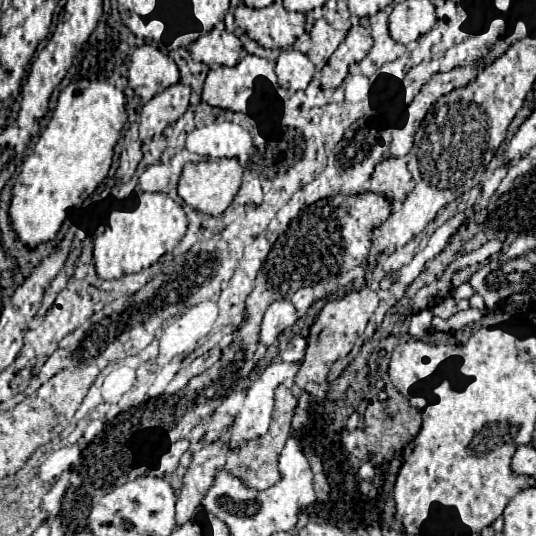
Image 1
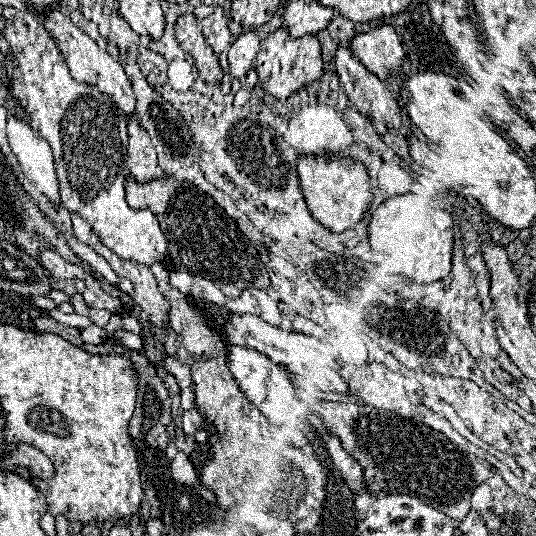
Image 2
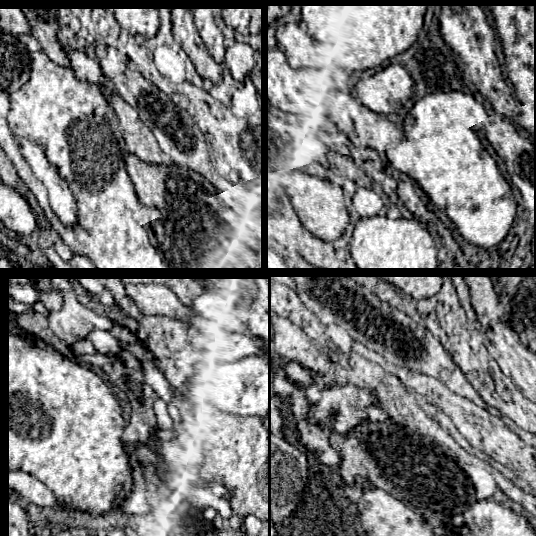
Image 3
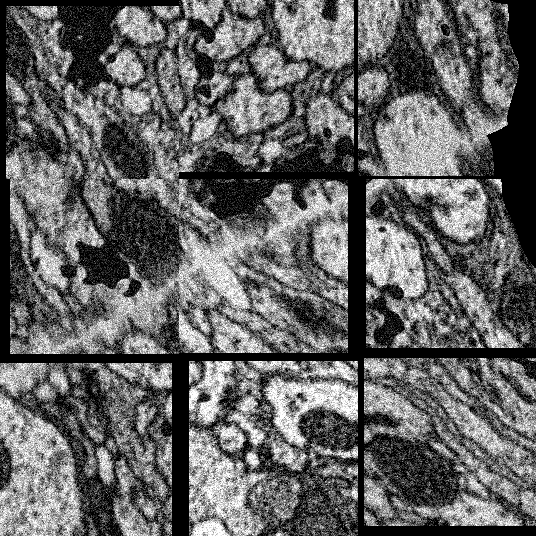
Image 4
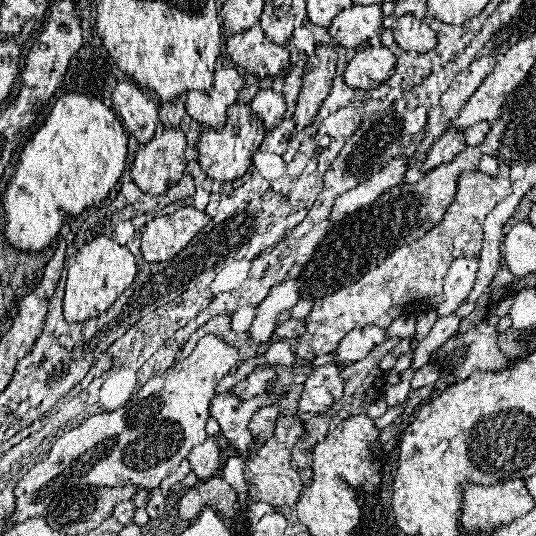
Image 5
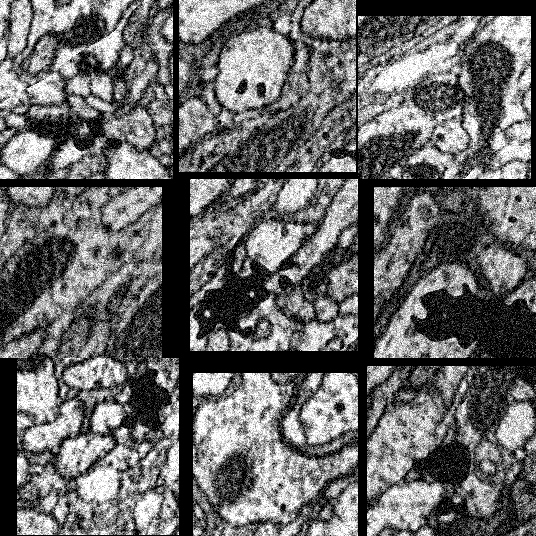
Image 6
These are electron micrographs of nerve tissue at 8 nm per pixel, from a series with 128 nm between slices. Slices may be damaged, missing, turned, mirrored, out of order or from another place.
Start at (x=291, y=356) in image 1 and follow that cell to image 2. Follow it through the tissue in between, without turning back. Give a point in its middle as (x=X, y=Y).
(x=306, y=357)

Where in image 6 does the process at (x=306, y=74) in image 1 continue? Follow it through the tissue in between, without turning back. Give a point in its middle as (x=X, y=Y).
(x=107, y=418)

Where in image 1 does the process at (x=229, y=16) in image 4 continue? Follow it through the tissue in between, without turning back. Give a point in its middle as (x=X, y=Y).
(x=273, y=28)

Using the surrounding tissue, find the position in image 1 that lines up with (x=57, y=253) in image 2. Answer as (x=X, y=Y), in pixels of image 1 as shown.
(x=484, y=246)

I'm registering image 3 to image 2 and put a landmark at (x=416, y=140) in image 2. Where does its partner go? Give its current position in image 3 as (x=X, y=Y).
(x=389, y=167)

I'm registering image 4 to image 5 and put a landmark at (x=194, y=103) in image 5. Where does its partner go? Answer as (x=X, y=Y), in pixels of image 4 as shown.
(x=299, y=72)

